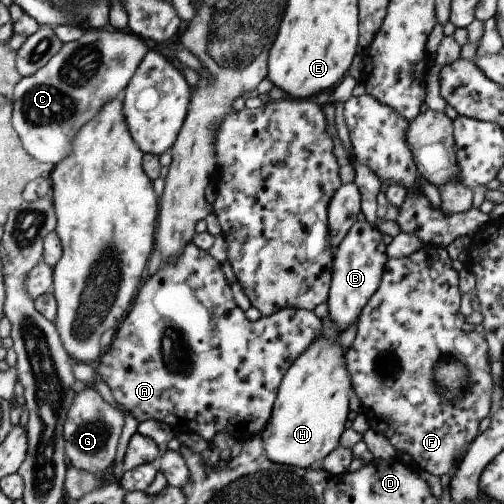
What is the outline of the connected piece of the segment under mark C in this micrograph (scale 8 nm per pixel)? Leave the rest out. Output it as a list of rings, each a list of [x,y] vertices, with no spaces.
[[[86,27],[80,39],[64,43],[48,64],[38,69],[38,72],[22,77],[15,86],[11,121],[12,128],[19,134],[23,147],[48,168],[66,158],[70,142],[79,131],[78,128],[90,118],[94,118],[94,114],[109,100],[122,98],[123,90],[128,86],[132,75],[149,50],[143,39],[126,29],[108,32]]]

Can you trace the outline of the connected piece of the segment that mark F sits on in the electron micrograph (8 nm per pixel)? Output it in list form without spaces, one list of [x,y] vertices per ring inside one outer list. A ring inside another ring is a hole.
[[[422,245],[422,248],[419,248],[416,252],[412,252],[410,256],[405,256],[404,258],[389,258],[385,264],[379,287],[360,313],[357,335],[351,346],[347,348],[345,354],[347,369],[352,379],[353,391],[361,400],[361,412],[365,414],[369,428],[382,433],[398,452],[408,454],[412,460],[412,464],[415,465],[416,468],[425,470],[425,472],[430,472],[430,474],[439,477],[442,476],[442,474],[451,474],[453,472],[455,463],[464,456],[470,443],[479,435],[478,428],[480,428],[480,422],[482,422],[486,416],[489,416],[492,406],[491,398],[493,395],[494,381],[489,361],[489,346],[482,333],[478,333],[461,324],[461,314],[459,312],[461,295],[462,293],[458,287],[458,271],[452,268],[452,259],[448,255],[446,247]],[[452,357],[461,360],[466,365],[470,377],[470,386],[469,390],[462,397],[450,402],[444,400],[437,391],[432,373],[436,363],[440,363],[442,359],[451,359]]]

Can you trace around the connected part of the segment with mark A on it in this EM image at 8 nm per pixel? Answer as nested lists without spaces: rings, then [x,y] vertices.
[[[190,241],[182,251],[182,254],[173,261],[162,262],[159,270],[149,276],[140,288],[140,296],[134,298],[134,304],[126,313],[120,327],[113,336],[110,349],[102,353],[95,367],[95,372],[99,379],[104,380],[112,391],[113,398],[117,406],[123,411],[127,411],[136,420],[146,422],[146,420],[156,420],[163,423],[166,428],[176,432],[189,432],[198,434],[204,440],[212,444],[215,434],[225,432],[232,435],[237,441],[246,441],[250,437],[261,433],[268,424],[281,380],[286,374],[290,365],[304,352],[314,339],[319,337],[319,332],[324,326],[323,320],[329,316],[329,306],[327,302],[320,303],[313,311],[299,308],[283,308],[267,317],[260,317],[256,321],[246,318],[245,312],[235,303],[230,285],[223,275],[221,264],[214,259],[210,253],[198,248],[193,241]]]

